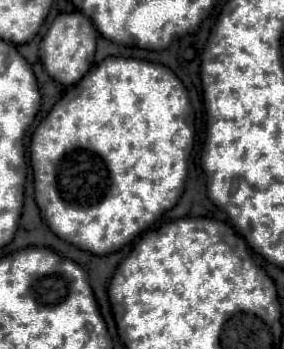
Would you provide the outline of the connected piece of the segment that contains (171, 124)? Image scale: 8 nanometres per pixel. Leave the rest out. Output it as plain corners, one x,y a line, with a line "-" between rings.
108,57
94,69
90,69
78,85
74,85
66,97
62,97
48,113
48,117
42,121
42,125
36,129
30,145
30,161
34,169
34,189
36,189
36,203
40,207
40,213
48,221
50,229
64,241
90,251
94,255
108,255
114,251
120,251
124,245
128,245
136,235
146,231
164,211
172,209
178,199
182,197
184,191
184,179
188,173
188,155
192,151
192,137
194,131
188,125
188,115
190,115
190,99
186,93
184,83
164,65
158,63
148,63
140,59
122,59
122,57

